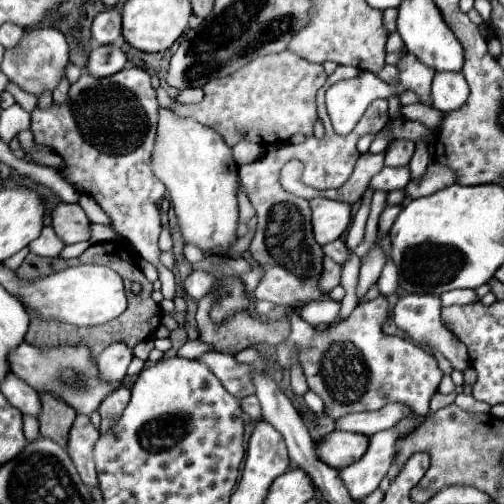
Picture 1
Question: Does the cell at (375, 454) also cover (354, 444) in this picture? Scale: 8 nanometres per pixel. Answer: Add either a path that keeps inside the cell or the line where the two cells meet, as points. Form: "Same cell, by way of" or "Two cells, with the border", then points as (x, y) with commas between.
Two cells, with the border (339, 470), (341, 468), (347, 467), (349, 464), (355, 463), (358, 459), (360, 459), (360, 457), (366, 452), (366, 449), (368, 448), (369, 438)

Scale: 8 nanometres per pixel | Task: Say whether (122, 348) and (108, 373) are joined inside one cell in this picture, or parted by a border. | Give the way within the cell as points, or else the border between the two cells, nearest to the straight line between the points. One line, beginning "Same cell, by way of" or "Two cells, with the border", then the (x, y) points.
Same cell, by way of (111, 360)

